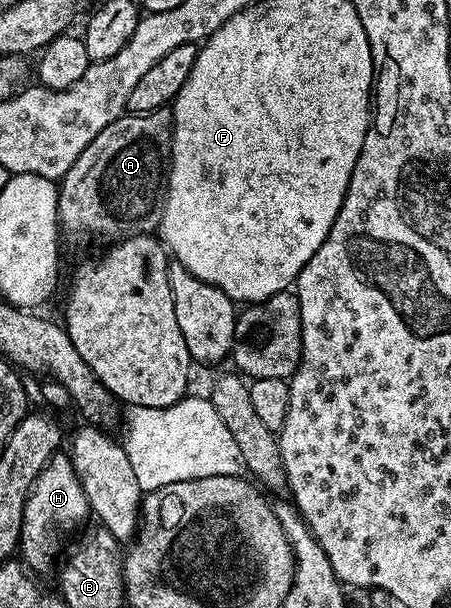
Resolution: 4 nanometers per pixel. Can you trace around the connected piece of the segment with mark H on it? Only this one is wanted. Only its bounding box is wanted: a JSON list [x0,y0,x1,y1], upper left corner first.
[19,452,90,575]

